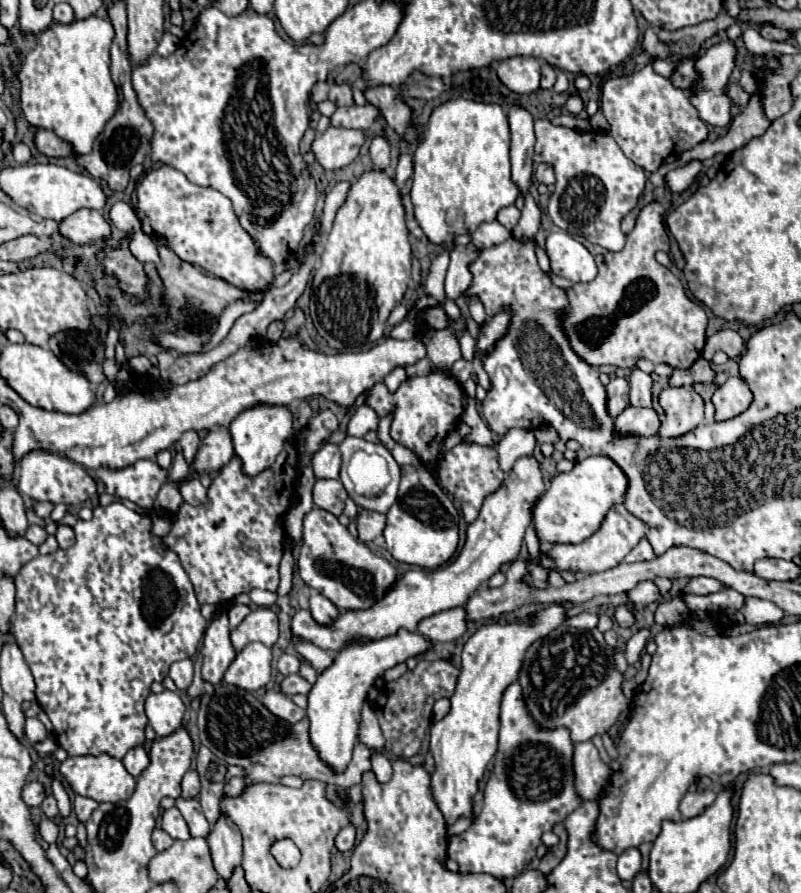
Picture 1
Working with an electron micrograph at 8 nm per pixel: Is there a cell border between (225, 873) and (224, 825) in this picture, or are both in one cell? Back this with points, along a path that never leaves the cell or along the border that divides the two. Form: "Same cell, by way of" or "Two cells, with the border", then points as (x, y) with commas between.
Same cell, by way of (231, 861)

